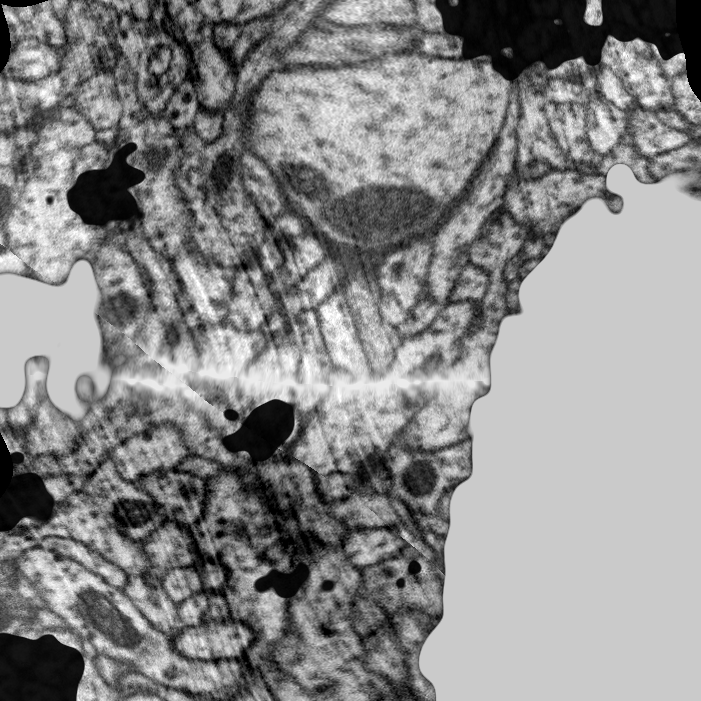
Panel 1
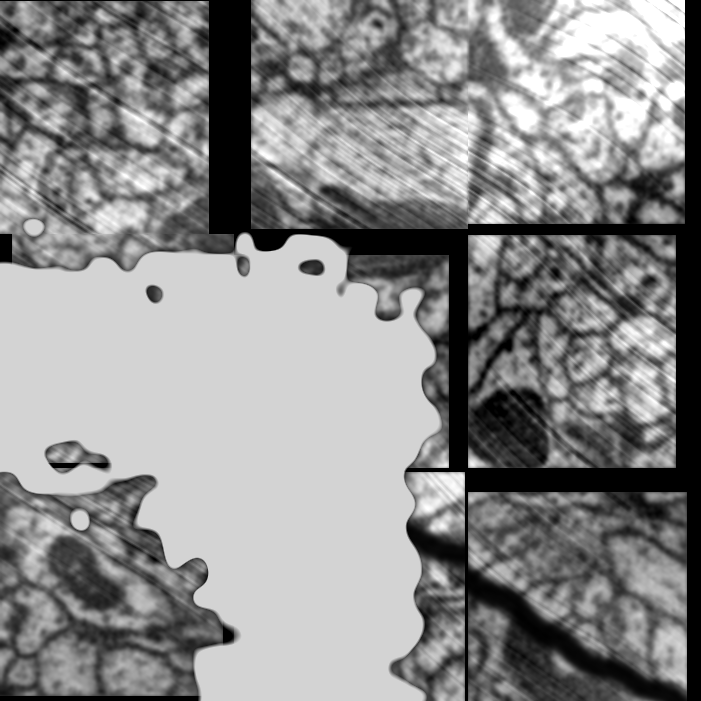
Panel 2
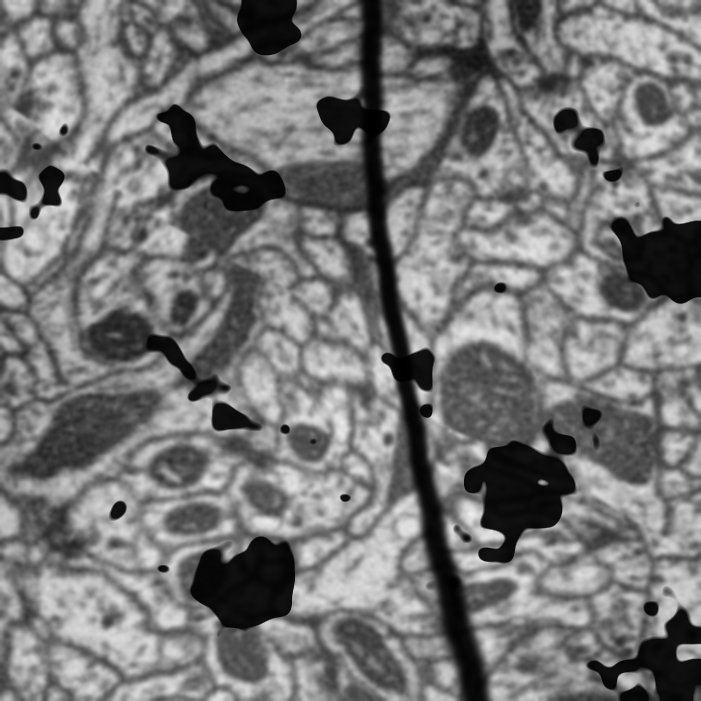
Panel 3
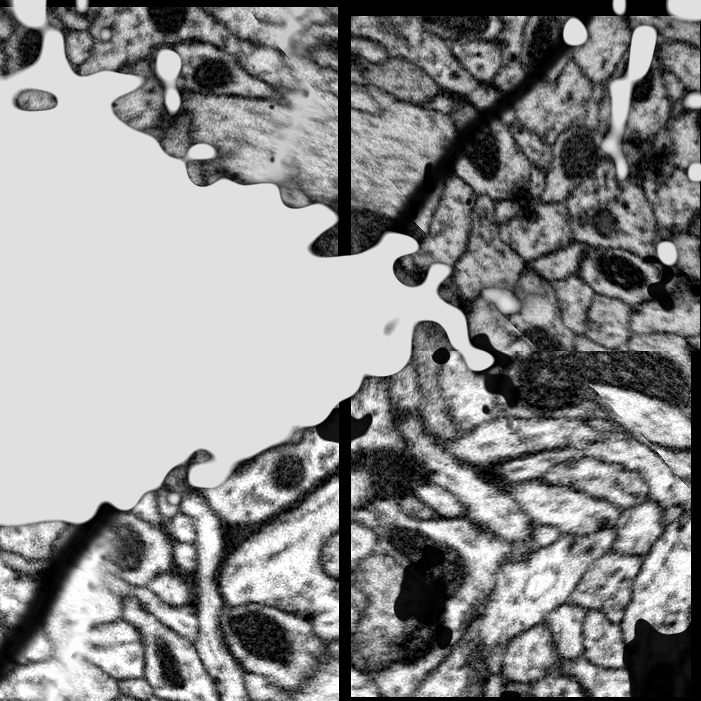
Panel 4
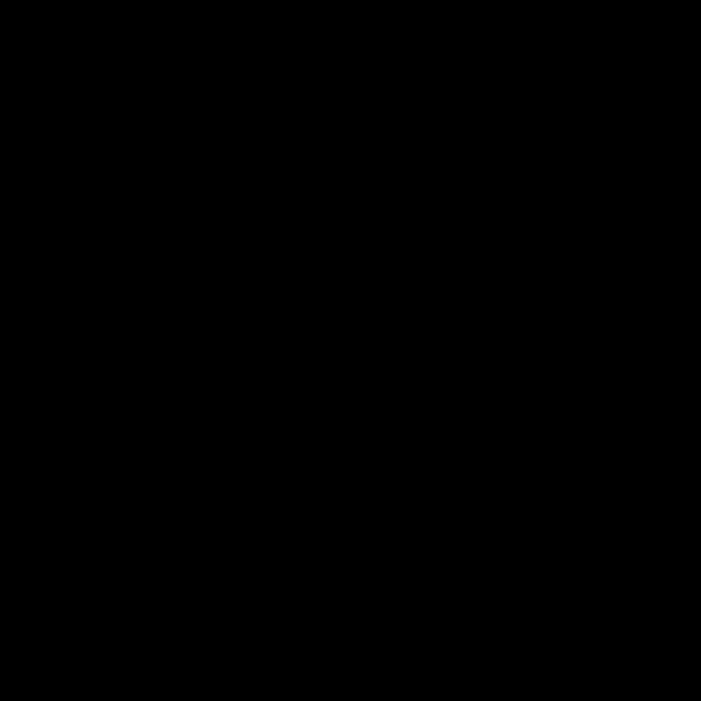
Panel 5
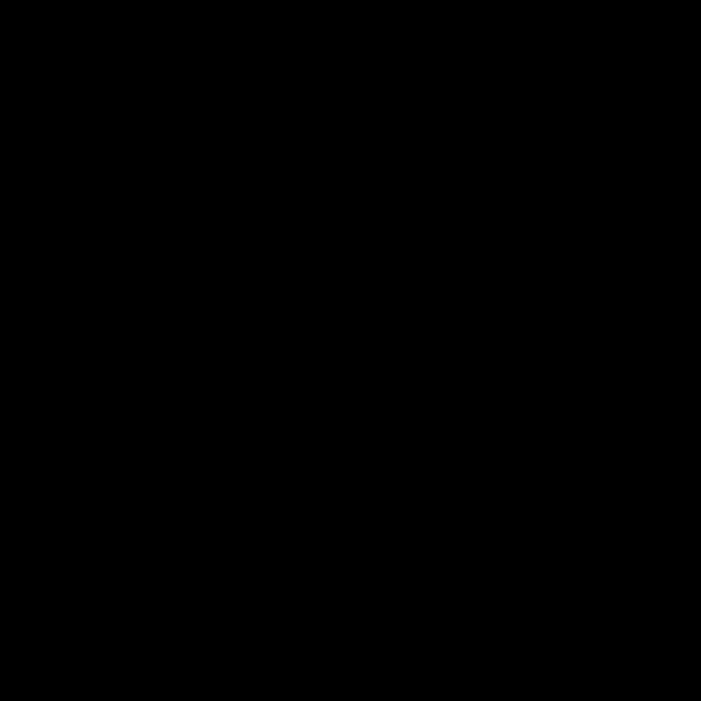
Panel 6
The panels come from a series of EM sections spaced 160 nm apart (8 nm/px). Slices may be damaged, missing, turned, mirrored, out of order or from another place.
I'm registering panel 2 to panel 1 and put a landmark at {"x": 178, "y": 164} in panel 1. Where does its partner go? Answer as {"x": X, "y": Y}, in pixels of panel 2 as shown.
{"x": 164, "y": 180}

